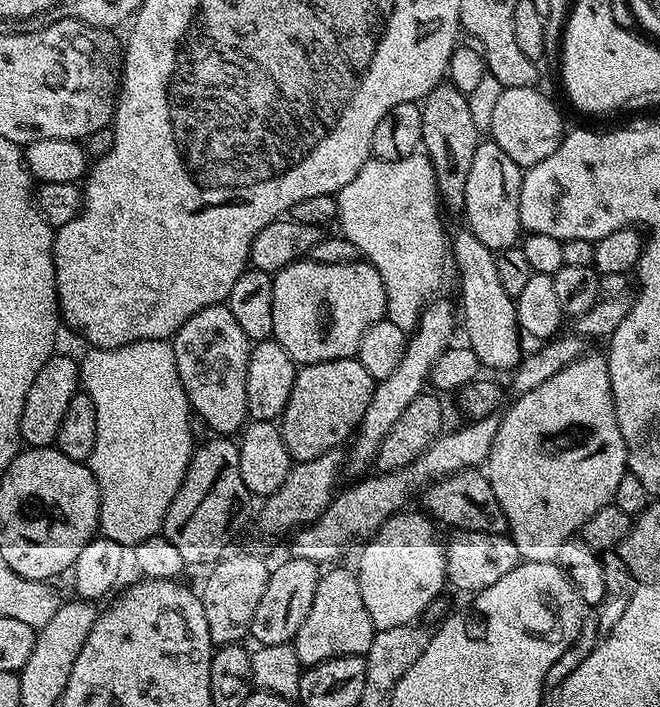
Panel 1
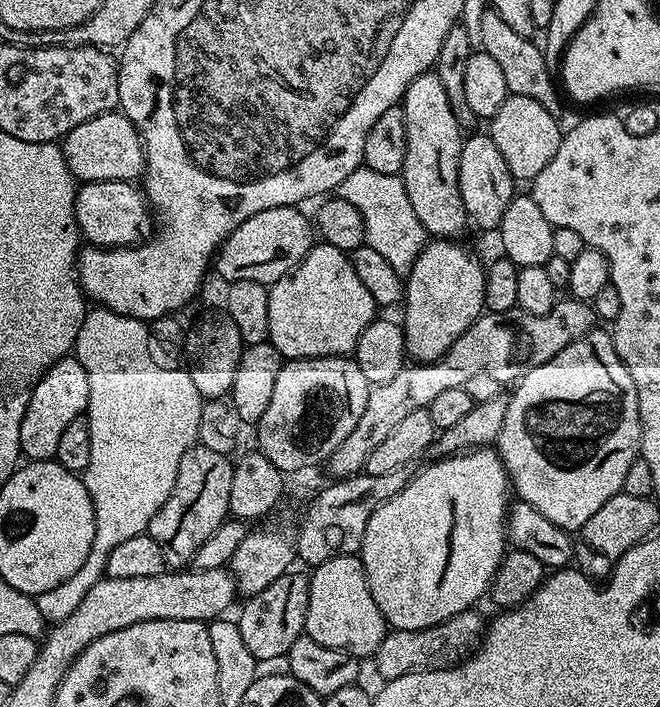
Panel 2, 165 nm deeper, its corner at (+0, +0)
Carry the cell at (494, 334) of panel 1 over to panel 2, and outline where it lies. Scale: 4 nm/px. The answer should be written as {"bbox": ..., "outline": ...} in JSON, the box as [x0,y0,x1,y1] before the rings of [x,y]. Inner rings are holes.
{"bbox":[399,71,470,238],"outline":[[[435,71],[423,72],[421,76],[414,78],[414,82],[410,82],[402,107],[406,118],[406,158],[399,177],[406,186],[406,198],[410,198],[410,206],[414,206],[414,214],[418,214],[418,222],[422,222],[429,237],[460,238],[464,227],[469,227],[470,224],[466,206],[462,206],[462,194],[458,186],[458,162],[464,140],[462,129],[452,109],[452,100],[446,98],[446,90]]]}

